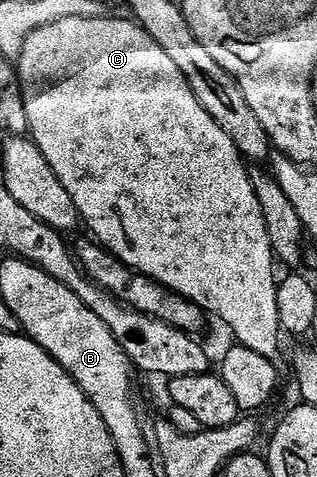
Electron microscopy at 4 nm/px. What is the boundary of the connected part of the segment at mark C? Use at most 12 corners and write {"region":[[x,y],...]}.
{"region":[[130,18],[17,56],[94,242],[280,358],[242,153]]}

